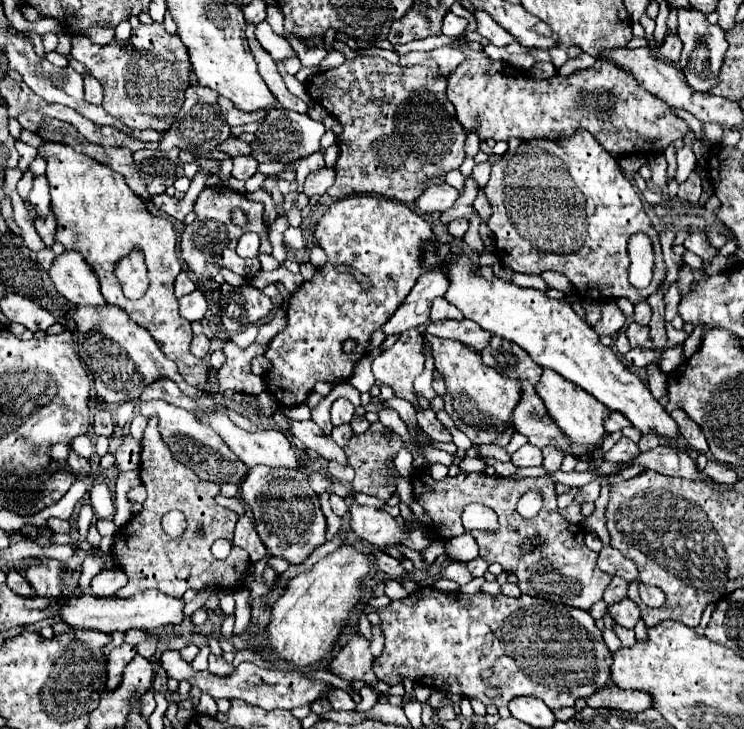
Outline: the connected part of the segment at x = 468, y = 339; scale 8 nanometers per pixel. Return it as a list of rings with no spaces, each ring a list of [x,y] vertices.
[[[441,321],[441,323],[429,323],[427,329],[425,329],[429,335],[435,335],[435,337],[441,337],[441,339],[455,339],[455,341],[461,341],[465,345],[471,345],[473,349],[481,351],[483,347],[487,347],[489,339],[491,339],[491,333],[483,331],[477,323],[473,321]]]

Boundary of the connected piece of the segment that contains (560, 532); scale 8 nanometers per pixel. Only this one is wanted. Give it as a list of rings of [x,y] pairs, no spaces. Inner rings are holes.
[[[413,471],[417,483],[413,483],[413,497],[431,517],[429,535],[445,541],[449,537],[457,537],[465,533],[461,523],[461,513],[469,503],[481,503],[491,507],[499,517],[499,531],[471,531],[475,537],[481,557],[487,563],[501,563],[507,573],[515,573],[519,577],[519,589],[525,595],[551,599],[557,603],[565,603],[571,607],[579,607],[589,611],[595,601],[603,599],[603,591],[611,581],[611,575],[603,573],[597,567],[597,553],[585,545],[585,527],[569,523],[557,511],[557,495],[553,489],[553,481],[549,477],[501,477],[487,473],[457,473],[455,477],[447,475],[441,481],[433,481],[429,471]],[[527,491],[539,491],[543,495],[543,507],[533,519],[523,519],[517,513],[517,501]],[[537,537],[541,539],[541,547],[537,551],[525,551],[521,543],[525,539]]]

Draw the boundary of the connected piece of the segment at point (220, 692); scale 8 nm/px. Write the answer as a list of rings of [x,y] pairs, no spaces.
[[[163,651],[155,663],[161,669],[165,669],[169,679],[177,679],[177,681],[185,679],[191,685],[199,687],[201,691],[213,695],[215,699],[219,699],[219,697],[243,699],[243,701],[257,705],[261,709],[267,709],[267,711],[271,711],[271,709],[295,709],[295,707],[309,705],[311,701],[319,699],[321,691],[327,687],[327,683],[323,683],[323,681],[309,681],[307,677],[301,675],[301,671],[269,671],[269,669],[261,669],[249,661],[239,663],[229,677],[217,677],[217,675],[211,675],[209,671],[195,671],[179,655],[179,651]]]

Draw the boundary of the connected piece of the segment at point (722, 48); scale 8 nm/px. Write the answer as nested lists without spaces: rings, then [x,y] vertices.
[[[679,9],[677,35],[683,41],[679,65],[681,65],[687,81],[691,83],[691,87],[695,91],[709,93],[711,87],[715,87],[715,83],[719,83],[719,71],[721,71],[721,65],[723,65],[723,55],[727,51],[727,41],[725,41],[723,29],[719,25],[711,25],[707,21],[707,17],[701,15],[695,9]]]

